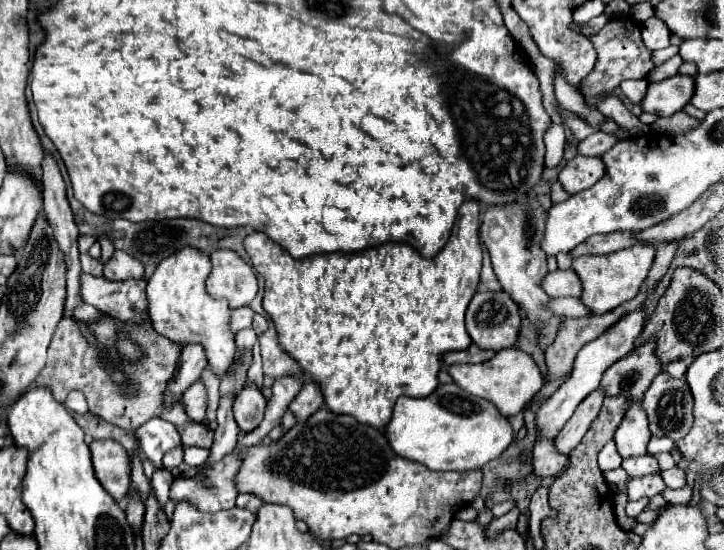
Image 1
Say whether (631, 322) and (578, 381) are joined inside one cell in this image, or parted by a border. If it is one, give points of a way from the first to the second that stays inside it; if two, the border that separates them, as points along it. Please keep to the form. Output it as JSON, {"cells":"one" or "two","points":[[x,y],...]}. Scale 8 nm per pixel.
{"cells":"one","points":[[619,354],[587,374]]}

